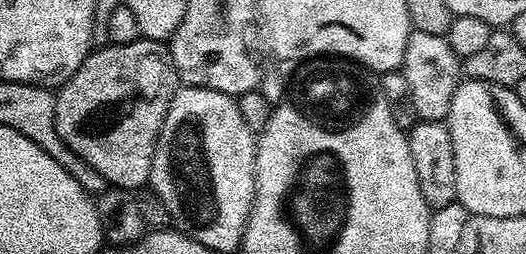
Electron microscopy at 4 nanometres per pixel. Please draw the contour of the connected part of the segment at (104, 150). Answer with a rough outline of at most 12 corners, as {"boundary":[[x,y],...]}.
{"boundary":[[167,43],[89,51],[56,129],[111,187],[151,181],[177,90]]}

